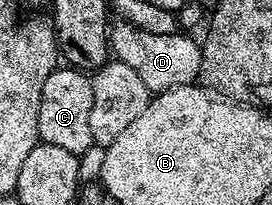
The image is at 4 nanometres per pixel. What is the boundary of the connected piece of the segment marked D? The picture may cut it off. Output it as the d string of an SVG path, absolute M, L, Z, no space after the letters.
M119 22L110 31L109 46L116 59L132 67L145 86L158 94L179 85L194 83L198 79L202 47L197 40L187 36L190 35L183 32L173 35L149 34L132 24Z

